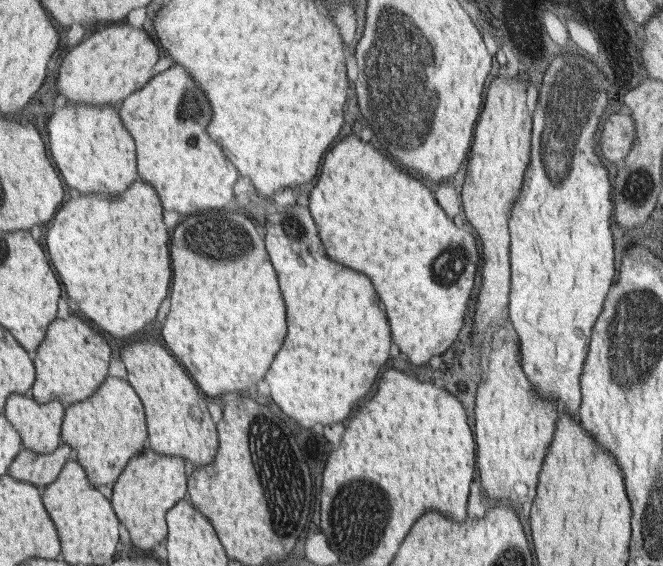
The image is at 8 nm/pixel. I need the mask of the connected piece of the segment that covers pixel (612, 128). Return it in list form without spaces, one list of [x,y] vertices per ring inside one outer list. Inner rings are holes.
[[[628,111],[614,114],[604,122],[602,136],[597,137],[602,156],[606,160],[620,164],[629,155],[637,138],[637,128],[634,119]]]

